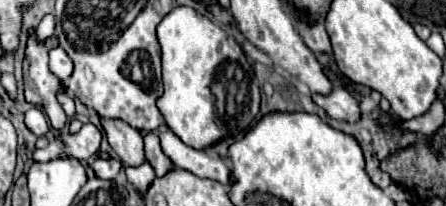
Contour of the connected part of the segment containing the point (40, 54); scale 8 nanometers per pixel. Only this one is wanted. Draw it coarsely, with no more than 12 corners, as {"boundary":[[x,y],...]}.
{"boundary":[[31,36],[25,50],[25,98],[47,114],[55,132],[67,126],[57,102],[59,78],[49,50]]}

